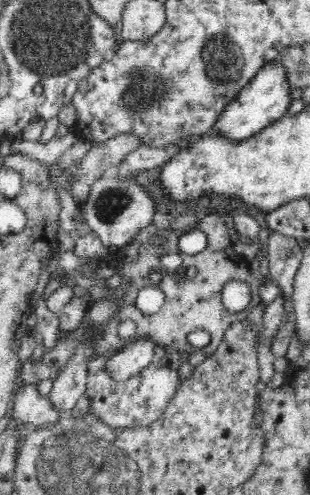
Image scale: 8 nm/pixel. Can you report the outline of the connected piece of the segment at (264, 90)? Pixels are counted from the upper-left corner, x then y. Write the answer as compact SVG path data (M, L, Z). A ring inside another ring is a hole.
M271 63L261 68L243 87L236 91L233 99L229 100L219 111L217 119L213 121L212 135L227 140L227 142L243 142L245 139L257 135L259 131L277 122L285 116L287 111L287 86L282 78L282 71L278 65Z

